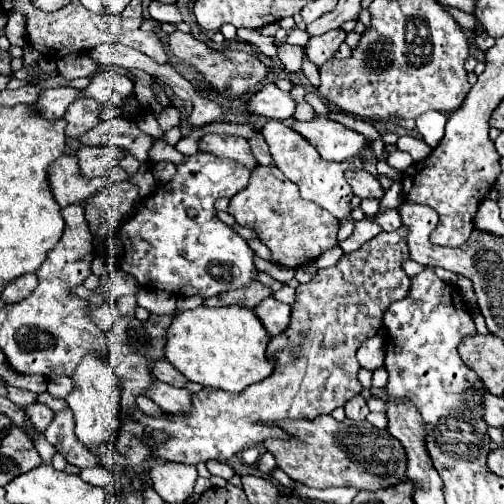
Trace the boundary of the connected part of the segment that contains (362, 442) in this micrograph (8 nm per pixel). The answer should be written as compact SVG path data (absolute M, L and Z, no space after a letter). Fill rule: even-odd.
M323 415L313 421L283 421L281 427L291 433L291 439L267 439L265 447L275 455L277 467L281 467L293 481L315 489L355 487L359 491L379 491L407 481L407 451L403 451L403 445L387 429L379 431L367 419L359 423L345 419L339 423L331 415Z

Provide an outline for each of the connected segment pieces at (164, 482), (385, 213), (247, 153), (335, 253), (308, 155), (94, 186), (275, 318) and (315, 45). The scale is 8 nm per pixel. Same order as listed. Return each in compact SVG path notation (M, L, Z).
M159 463L149 469L153 489L163 497L167 503L183 503L191 497L197 469L193 465L183 463Z
M379 209L378 213L371 218L375 219L386 232L395 231L402 225L398 209Z
M205 133L199 141L199 151L211 151L213 155L233 159L235 163L243 163L251 173L259 167L251 145L245 137L237 135L219 135L219 133Z
M331 249L322 253L315 261L317 267L320 268L328 268L335 266L340 257L344 254L342 249Z
M267 121L261 129L261 135L265 137L269 151L273 155L275 167L279 167L283 171L283 175L293 181L303 199L313 201L315 205L327 209L331 215L335 215L341 221L341 229L339 229L339 241L345 241L351 237L357 221L351 219L351 199L353 199L353 191L349 187L349 183L345 181L343 173L349 167L363 167L359 157L353 157L345 163L331 163L331 161L323 161L321 155L317 153L315 147L311 147L311 143L307 143L307 139L303 139L303 135L299 135L297 131L293 131L291 127L287 127L283 121Z
M75 155L59 157L49 167L49 175L51 175L53 197L61 207L85 203L89 197L97 195L109 183L109 177L105 175L95 179L87 179L85 175L81 175Z
M267 297L255 307L255 315L267 327L269 335L281 335L287 329L287 323L291 323L291 305Z
M335 29L335 31L327 31L323 35L315 35L307 41L305 45L305 53L307 53L307 59L321 67L323 63L327 63L329 59L335 57L339 45L345 41L345 31L343 29Z

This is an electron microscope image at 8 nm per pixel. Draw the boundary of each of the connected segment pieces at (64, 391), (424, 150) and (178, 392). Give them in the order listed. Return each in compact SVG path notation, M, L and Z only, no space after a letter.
M71 377L57 379L57 383L51 381L49 387L47 387L47 393L49 393L51 397L57 397L57 399L65 399L71 391L73 391L73 379L71 379Z
M403 135L397 141L397 149L411 153L411 157L415 161L423 161L423 159L427 159L427 155L431 155L431 147L423 139L417 139L417 137L411 137L411 135Z
M155 381L151 389L147 389L145 397L153 399L165 413L179 415L179 411L187 411L191 407L191 391L189 389L175 389L167 383Z

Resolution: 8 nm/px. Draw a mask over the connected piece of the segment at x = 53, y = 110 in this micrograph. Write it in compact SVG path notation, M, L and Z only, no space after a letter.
M57 87L57 89L43 89L41 99L37 101L37 109L43 113L45 119L59 119L65 115L67 107L71 103L75 103L75 99L85 97L81 89L73 89L73 87Z

